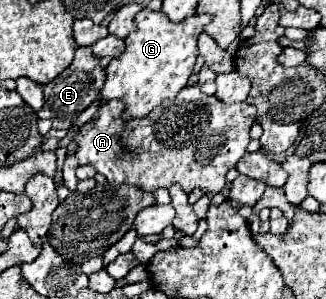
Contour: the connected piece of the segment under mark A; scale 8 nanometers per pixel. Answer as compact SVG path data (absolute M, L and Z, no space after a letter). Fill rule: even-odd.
M196 84L182 88L174 100L162 102L162 106L158 106L154 112L144 118L134 118L134 122L122 122L122 118L118 118L120 112L122 102L108 102L94 114L90 124L82 126L74 134L72 140L78 144L76 158L78 164L92 164L110 184L130 184L144 192L180 184L184 192L200 188L204 194L218 194L226 186L226 172L236 166L242 154L246 154L246 146L250 142L248 132L256 120L256 110L248 102L236 102L230 106L222 104L216 96L202 94Z

